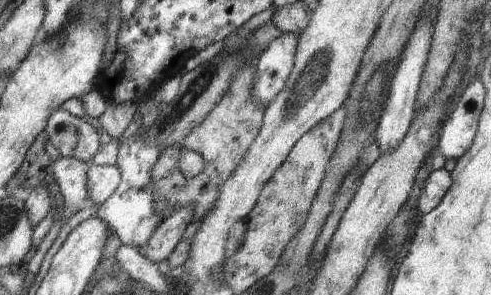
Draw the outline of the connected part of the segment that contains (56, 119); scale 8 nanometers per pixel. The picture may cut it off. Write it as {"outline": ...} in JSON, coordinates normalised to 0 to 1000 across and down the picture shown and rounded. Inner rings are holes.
{"outline":[[[124,366],[104,390],[92,441],[126,536],[155,536],[183,553],[208,498],[204,451],[187,407],[155,397]]]}

